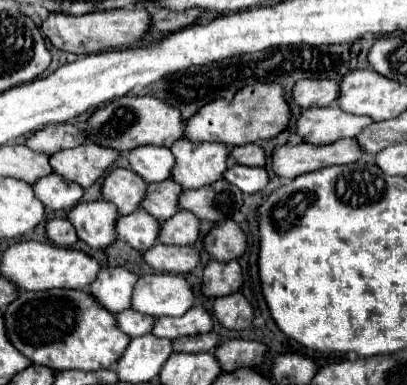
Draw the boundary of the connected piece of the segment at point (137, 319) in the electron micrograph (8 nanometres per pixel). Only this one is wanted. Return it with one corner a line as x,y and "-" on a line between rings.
122,310
116,314
116,326
120,326
120,330
124,330
124,334
128,334
130,338
134,336
144,336
152,330
154,318
140,314
136,310

